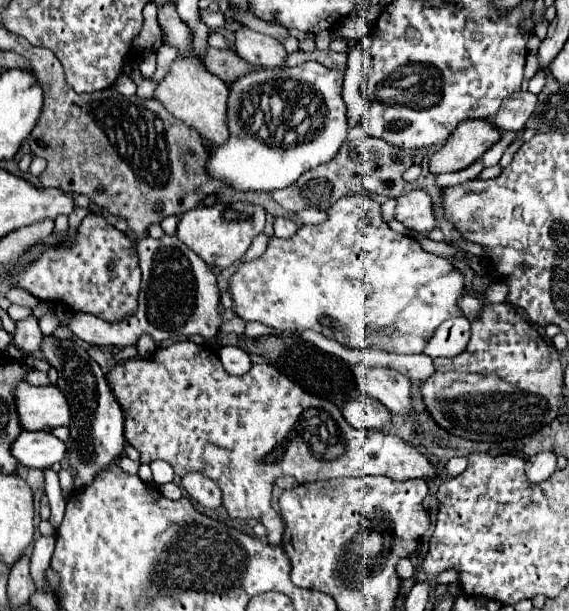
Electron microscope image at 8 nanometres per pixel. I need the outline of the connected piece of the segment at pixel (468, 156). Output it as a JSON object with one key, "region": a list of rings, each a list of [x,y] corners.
{"region":[[[465,121],[459,129],[455,129],[447,143],[431,155],[429,171],[433,175],[441,175],[469,167],[499,141],[499,135],[501,133],[491,129],[489,121]]]}

